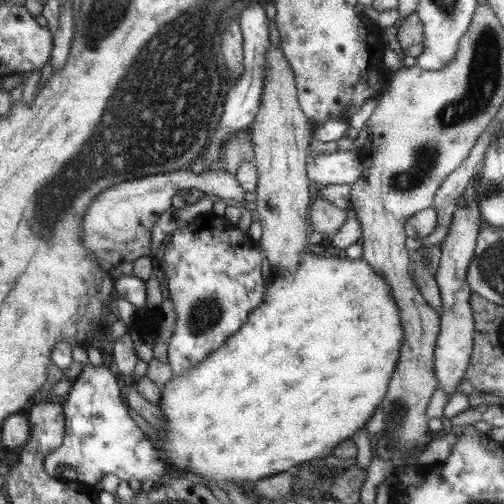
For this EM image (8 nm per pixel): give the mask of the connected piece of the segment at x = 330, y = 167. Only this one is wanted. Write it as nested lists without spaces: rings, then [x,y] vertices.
[[[337,149],[330,154],[308,156],[308,174],[312,182],[320,185],[349,184],[352,186],[363,173],[358,151]]]

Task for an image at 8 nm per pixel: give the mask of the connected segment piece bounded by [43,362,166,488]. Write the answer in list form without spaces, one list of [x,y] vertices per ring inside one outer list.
[[[89,362],[77,376],[67,399],[62,404],[65,414],[65,433],[62,444],[44,459],[44,471],[50,477],[59,477],[56,468],[63,464],[65,468],[74,470],[79,484],[87,488],[92,488],[105,474],[115,474],[124,482],[132,478],[136,478],[138,482],[152,480],[153,487],[161,487],[162,478],[166,476],[166,466],[160,462],[161,456],[158,456],[158,450],[154,448],[154,444],[146,440],[146,436],[140,432],[136,422],[130,418],[120,394],[121,386],[118,386],[116,379],[118,376],[114,376],[108,367],[103,365],[93,367]]]

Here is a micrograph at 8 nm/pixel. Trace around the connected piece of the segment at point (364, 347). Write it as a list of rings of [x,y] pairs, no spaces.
[[[308,253],[299,266],[288,268],[289,272],[282,276],[273,276],[268,285],[263,304],[251,312],[247,323],[214,352],[211,352],[195,367],[182,374],[173,375],[166,385],[161,387],[159,407],[165,415],[165,431],[159,436],[162,439],[160,452],[163,452],[165,462],[184,472],[184,475],[196,475],[204,480],[214,480],[219,484],[224,482],[255,482],[260,479],[279,475],[284,471],[293,471],[303,464],[321,460],[332,454],[338,444],[349,439],[359,428],[365,426],[387,394],[392,373],[399,360],[400,347],[403,344],[403,325],[400,320],[399,306],[392,296],[391,288],[383,276],[379,276],[367,261],[338,256],[321,256]]]

